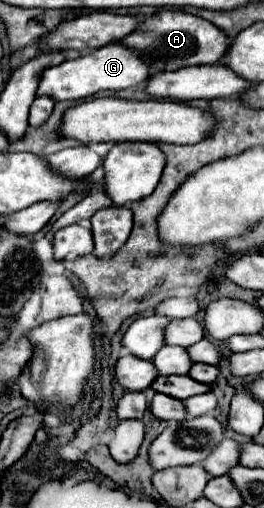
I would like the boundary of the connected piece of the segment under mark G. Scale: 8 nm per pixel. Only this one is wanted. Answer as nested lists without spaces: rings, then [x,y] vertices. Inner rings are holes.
[[[105,45],[95,49],[93,53],[81,55],[77,59],[67,59],[61,65],[49,67],[39,83],[37,95],[53,97],[55,101],[83,101],[99,91],[121,91],[135,85],[145,85],[149,79],[149,65],[141,61],[139,53],[127,49],[125,45]]]

